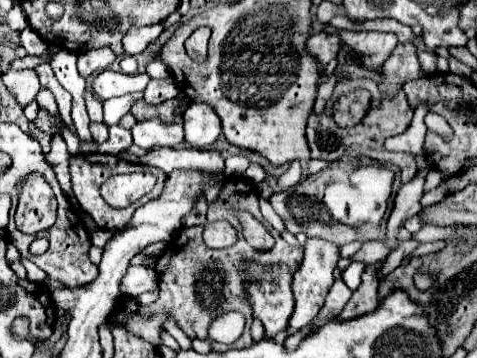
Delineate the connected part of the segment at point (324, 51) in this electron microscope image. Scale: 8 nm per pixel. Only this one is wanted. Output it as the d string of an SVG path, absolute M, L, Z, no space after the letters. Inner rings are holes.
M314 31L312 37L308 39L308 51L322 63L328 65L340 51L342 47L342 37L336 33L326 33L326 31Z

